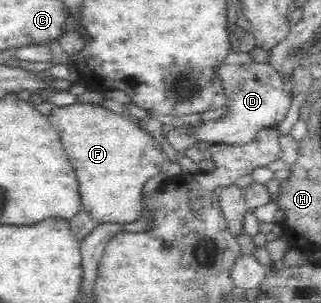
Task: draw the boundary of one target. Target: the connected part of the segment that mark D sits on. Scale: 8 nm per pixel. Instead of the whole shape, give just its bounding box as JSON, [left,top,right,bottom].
[191,63,293,145]

